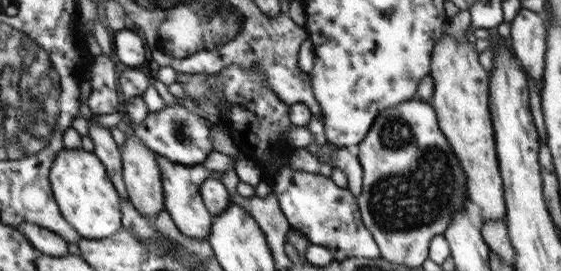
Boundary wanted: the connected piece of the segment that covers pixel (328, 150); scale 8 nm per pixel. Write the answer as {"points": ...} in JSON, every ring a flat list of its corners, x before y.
{"points":[[328,143,320,145,319,156,326,158,326,164,341,169,347,177,347,188,354,197,360,195,363,188,363,169,358,156,354,157,347,148,336,149,336,146]]}

